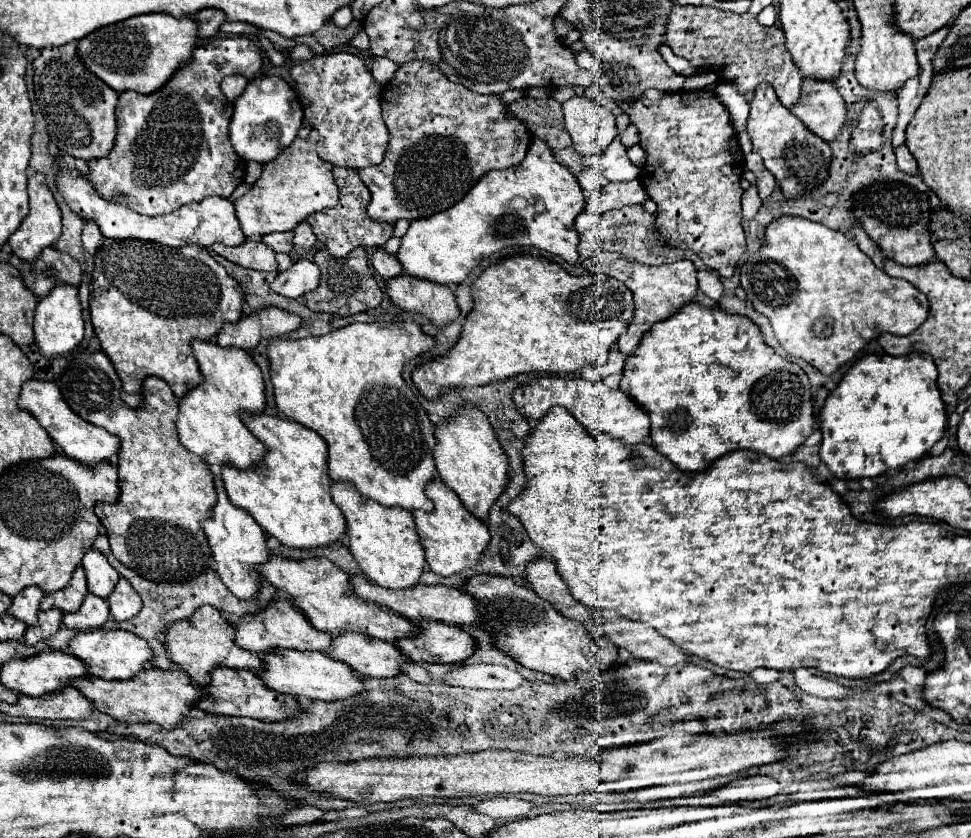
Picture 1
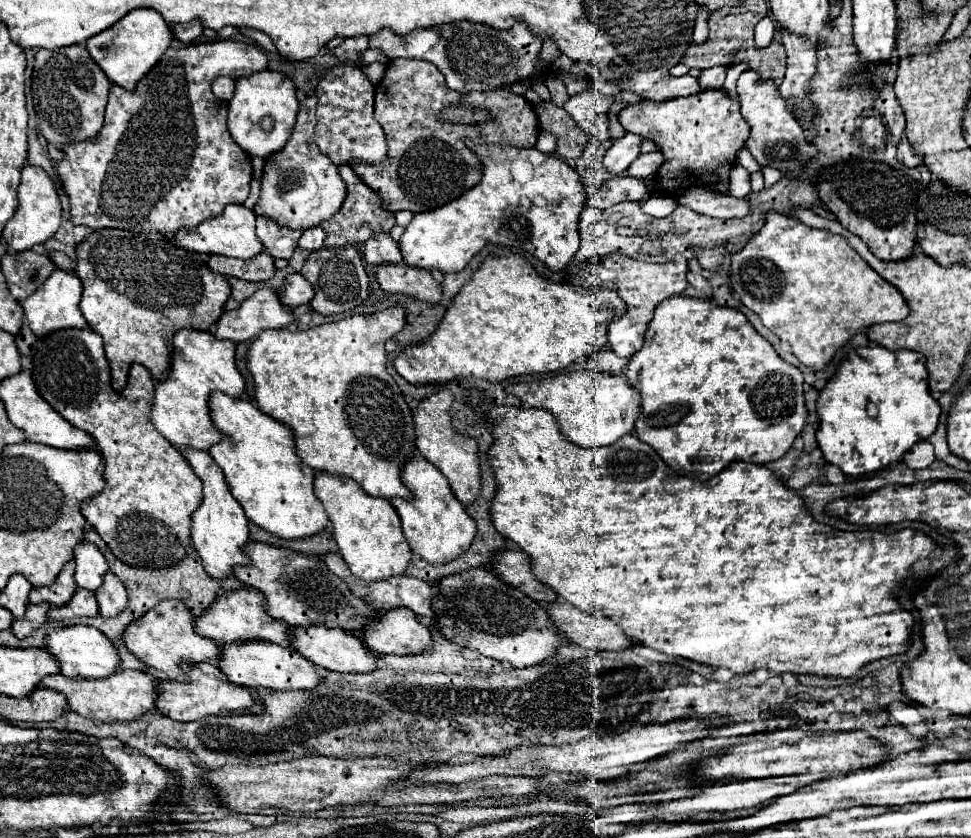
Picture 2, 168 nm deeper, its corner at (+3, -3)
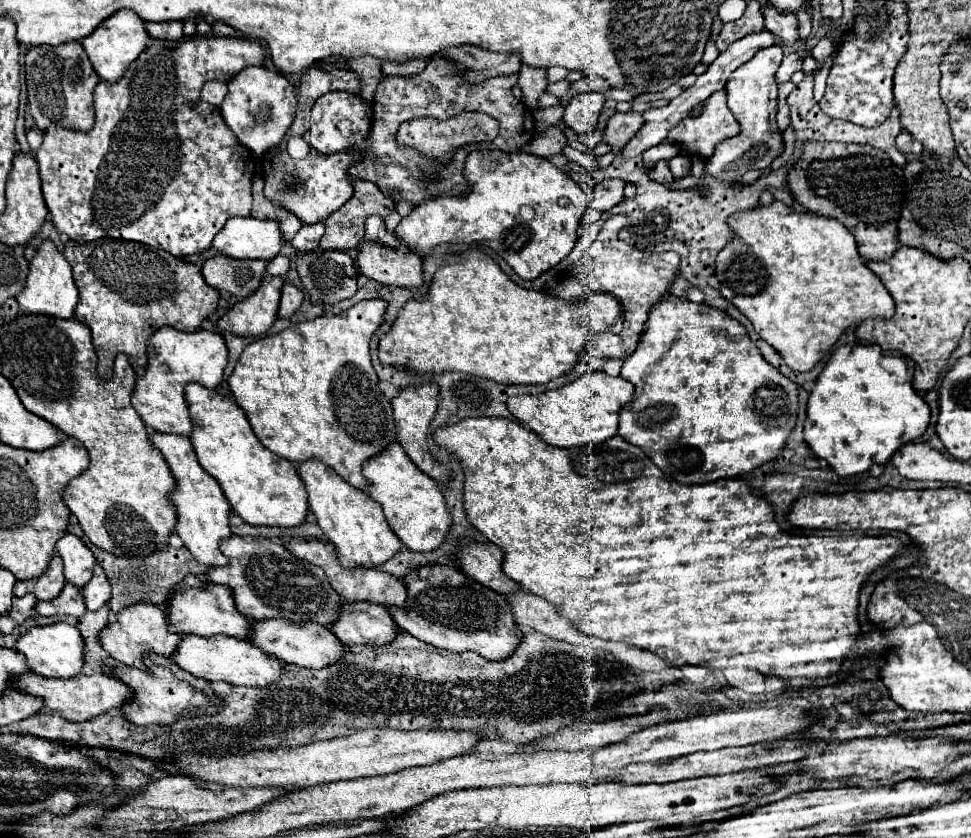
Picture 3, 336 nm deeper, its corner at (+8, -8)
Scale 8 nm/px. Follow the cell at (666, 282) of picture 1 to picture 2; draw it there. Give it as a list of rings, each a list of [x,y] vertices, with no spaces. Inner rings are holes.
[[[618,253],[600,255],[600,257],[592,257],[590,261],[584,261],[584,263],[572,261],[564,269],[564,273],[566,273],[566,283],[582,285],[582,287],[588,287],[588,283],[596,285],[596,281],[598,283],[610,281],[618,289],[618,295],[626,301],[626,305],[628,305],[626,315],[622,317],[622,321],[616,321],[614,325],[610,325],[610,333],[608,333],[608,343],[618,357],[634,355],[644,343],[644,333],[654,315],[656,305],[660,305],[664,299],[668,299],[672,295],[682,295],[688,287],[688,279],[686,279],[688,263],[686,263],[686,257],[682,257],[682,255],[674,257],[668,263],[644,263],[644,261],[638,261],[638,259],[632,259],[626,255],[618,255]]]

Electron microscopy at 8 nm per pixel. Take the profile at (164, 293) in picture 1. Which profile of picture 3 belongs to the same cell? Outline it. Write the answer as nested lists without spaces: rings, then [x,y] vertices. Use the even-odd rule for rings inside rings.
[[[101,238],[89,244],[69,240],[63,254],[73,268],[79,290],[75,318],[91,328],[97,374],[101,378],[111,376],[113,360],[119,352],[139,358],[147,356],[145,340],[157,328],[173,326],[183,332],[195,332],[217,308],[219,292],[203,280],[201,270],[165,250],[139,242]]]

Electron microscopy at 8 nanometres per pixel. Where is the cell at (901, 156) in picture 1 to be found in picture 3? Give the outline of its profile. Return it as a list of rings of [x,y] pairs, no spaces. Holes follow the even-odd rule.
[[[901,132],[899,136],[897,136],[897,148],[901,150],[901,152],[911,152],[911,154],[921,154],[921,150],[923,150],[923,144],[919,142],[919,140],[915,140],[909,132]]]

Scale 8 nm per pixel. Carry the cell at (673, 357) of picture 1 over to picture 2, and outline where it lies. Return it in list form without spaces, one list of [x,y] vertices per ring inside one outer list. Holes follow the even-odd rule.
[[[678,295],[678,297],[670,297],[670,299],[662,301],[656,307],[654,319],[648,325],[644,345],[628,359],[626,379],[628,379],[630,385],[634,385],[634,389],[640,391],[640,399],[642,399],[642,403],[640,403],[642,419],[638,419],[636,427],[634,427],[636,437],[640,441],[648,443],[664,459],[664,463],[672,471],[676,471],[680,475],[686,475],[686,477],[694,477],[694,479],[706,481],[708,477],[714,477],[716,473],[720,473],[732,461],[746,461],[746,463],[760,463],[760,465],[776,461],[776,459],[784,457],[792,449],[796,437],[800,435],[800,431],[806,425],[806,415],[808,413],[806,413],[806,405],[804,405],[804,393],[802,393],[804,379],[802,379],[800,369],[796,369],[794,365],[788,365],[774,351],[774,347],[762,335],[758,335],[758,331],[754,331],[754,327],[746,321],[746,317],[740,311],[734,311],[730,307],[714,305],[710,299],[694,299],[694,297]]]

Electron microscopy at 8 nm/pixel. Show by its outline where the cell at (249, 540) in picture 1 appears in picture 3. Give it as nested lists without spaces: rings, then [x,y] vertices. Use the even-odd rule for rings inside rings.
[[[151,432],[149,438],[151,438],[151,444],[163,454],[163,458],[175,478],[175,490],[169,494],[169,500],[177,512],[175,532],[179,534],[185,548],[193,554],[193,558],[197,562],[201,562],[205,566],[225,566],[229,562],[229,558],[221,554],[219,540],[231,536],[231,528],[229,528],[231,506],[225,500],[221,486],[217,484],[215,478],[205,474],[205,470],[201,468],[201,464],[195,458],[189,438],[177,436],[177,434],[159,434],[159,432]]]

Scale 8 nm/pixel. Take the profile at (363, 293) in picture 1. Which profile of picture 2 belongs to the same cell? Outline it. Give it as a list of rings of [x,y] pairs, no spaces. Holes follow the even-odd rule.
[[[338,247],[338,249],[318,249],[312,251],[302,267],[302,275],[310,281],[316,295],[310,301],[310,307],[322,315],[336,315],[358,307],[362,301],[368,299],[368,275],[362,265],[362,257],[356,247]]]

